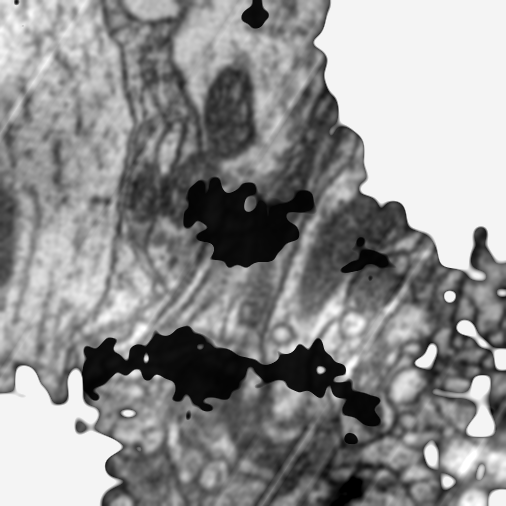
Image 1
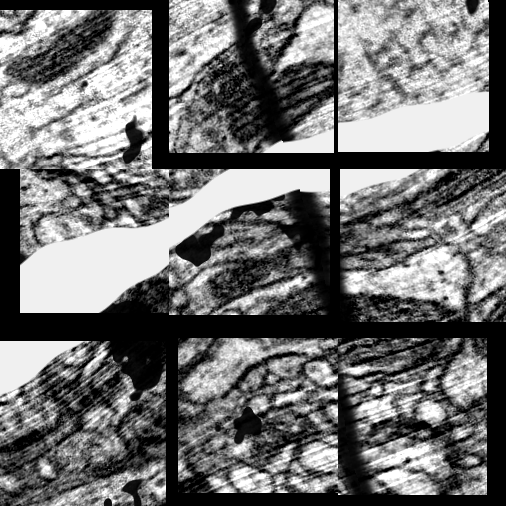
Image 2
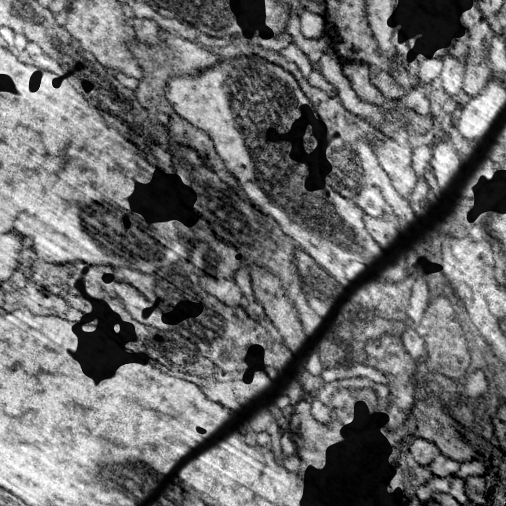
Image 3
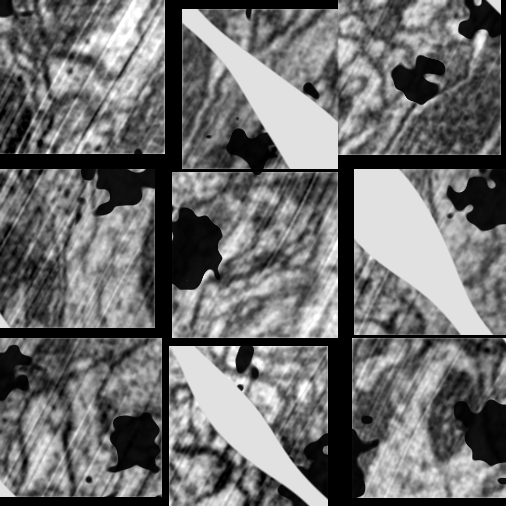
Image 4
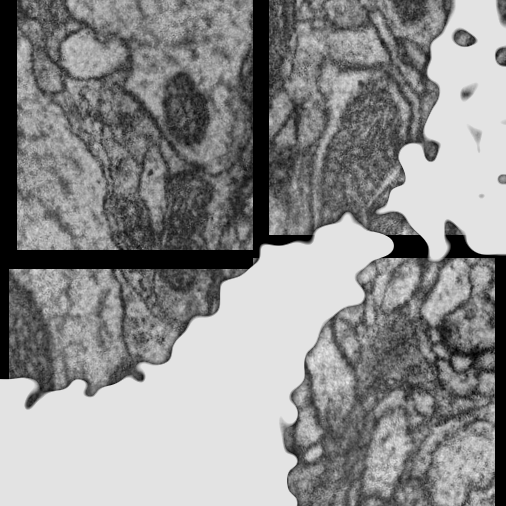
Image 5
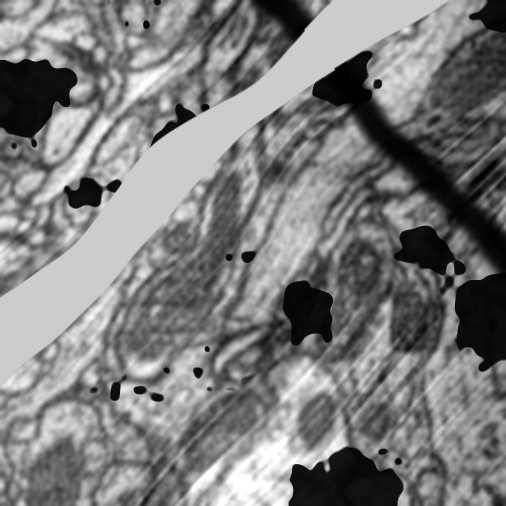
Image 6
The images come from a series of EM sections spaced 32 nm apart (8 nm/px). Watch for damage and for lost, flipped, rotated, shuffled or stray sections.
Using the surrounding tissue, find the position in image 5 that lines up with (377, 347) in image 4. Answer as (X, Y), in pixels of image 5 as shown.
(278, 140)

